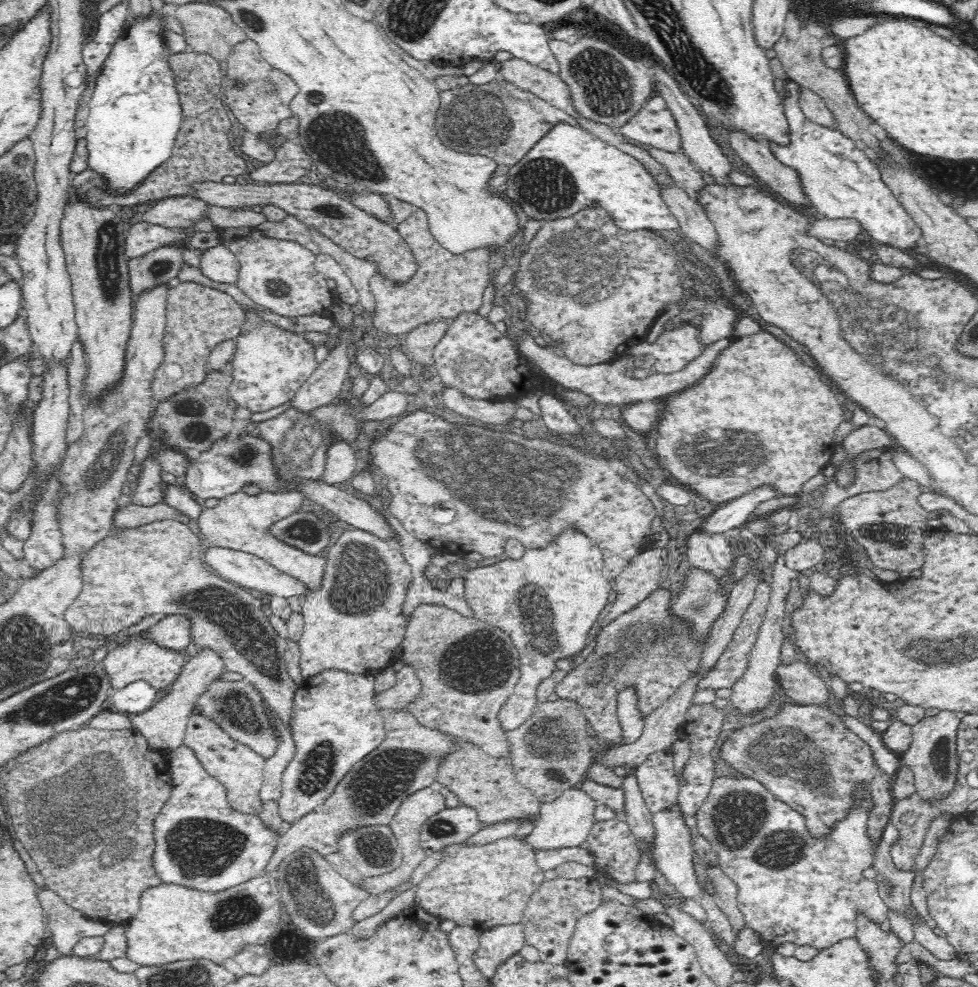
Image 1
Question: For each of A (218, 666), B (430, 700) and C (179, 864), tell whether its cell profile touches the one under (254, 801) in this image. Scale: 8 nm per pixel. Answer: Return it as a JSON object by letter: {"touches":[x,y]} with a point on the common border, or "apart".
{"A":{"touches":[185,728]},"B":"apart","C":{"touches":[217,781]}}

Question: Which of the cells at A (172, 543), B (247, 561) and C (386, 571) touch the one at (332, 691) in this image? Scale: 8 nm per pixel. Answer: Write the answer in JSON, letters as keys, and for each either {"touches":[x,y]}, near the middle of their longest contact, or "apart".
{"A":{"touches":[293,707]},"B":"apart","C":{"touches":[339,670]}}

